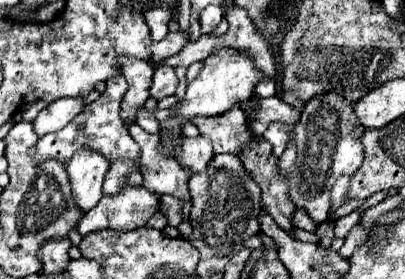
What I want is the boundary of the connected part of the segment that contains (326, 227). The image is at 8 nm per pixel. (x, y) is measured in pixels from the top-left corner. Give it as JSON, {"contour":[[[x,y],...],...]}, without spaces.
{"contour":[[[325,221],[318,225],[316,234],[320,237],[321,241],[319,245],[322,247],[330,247],[332,241],[334,239],[334,222],[333,221]]]}

